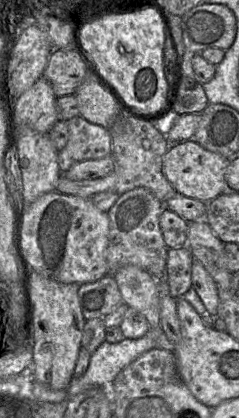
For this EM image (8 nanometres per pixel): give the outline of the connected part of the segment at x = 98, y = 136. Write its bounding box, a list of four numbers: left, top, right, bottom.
[57,115,112,173]

